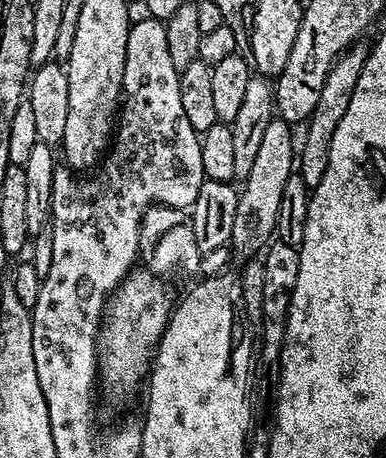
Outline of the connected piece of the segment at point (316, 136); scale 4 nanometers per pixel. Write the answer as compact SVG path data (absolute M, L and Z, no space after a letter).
M363 38L356 40L347 51L336 56L329 74L325 74L325 86L321 86L321 98L317 98L317 106L306 121L307 133L304 134L303 144L301 140L301 147L297 152L297 175L306 182L308 189L315 188L317 182L321 182L321 174L325 174L325 166L329 166L329 142L333 142L333 130L337 130L337 122L345 118L345 110L349 110L349 98L353 98L353 90L357 86L357 78L361 78L361 70L365 70L369 51L368 41L365 41L366 39Z

